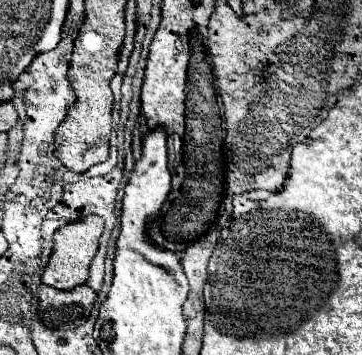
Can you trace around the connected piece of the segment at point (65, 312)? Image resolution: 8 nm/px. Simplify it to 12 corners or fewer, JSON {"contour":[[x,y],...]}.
{"contour":[[38,288],[38,318],[48,328],[76,328],[96,292]]}

